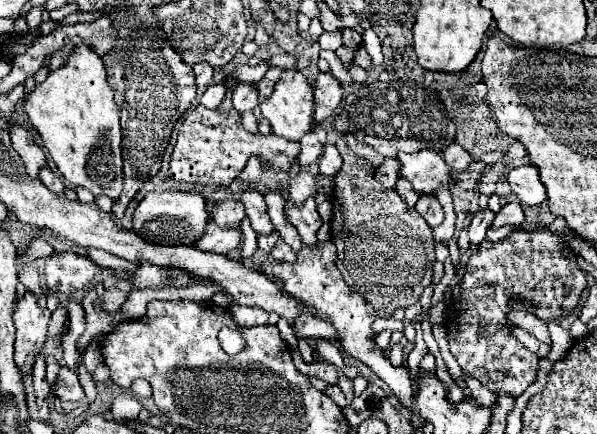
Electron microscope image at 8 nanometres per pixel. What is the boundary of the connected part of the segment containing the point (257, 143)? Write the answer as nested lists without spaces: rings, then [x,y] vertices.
[[[227,76],[223,78],[223,84],[227,92],[219,108],[207,110],[205,106],[197,106],[191,112],[187,112],[171,154],[169,178],[175,182],[191,182],[197,186],[211,186],[215,190],[221,190],[227,188],[239,176],[239,172],[245,168],[251,156],[259,158],[265,170],[289,172],[289,168],[293,166],[299,154],[299,142],[283,140],[275,134],[263,136],[263,134],[247,132],[241,124],[241,112],[237,112],[231,102],[237,80]]]

